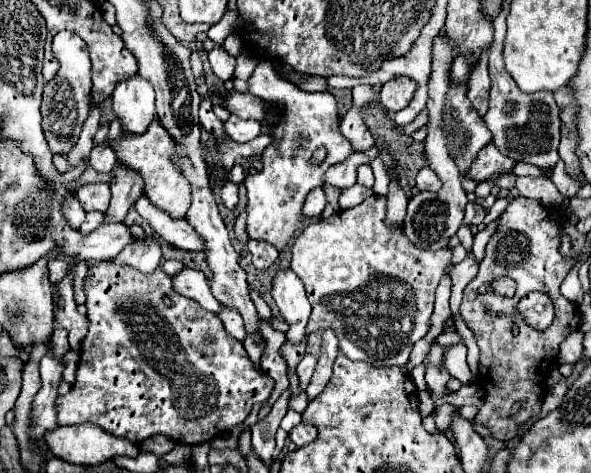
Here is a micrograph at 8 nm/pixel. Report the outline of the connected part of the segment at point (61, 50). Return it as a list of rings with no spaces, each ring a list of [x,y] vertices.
[[[59,32],[53,38],[53,54],[59,62],[57,76],[45,84],[43,90],[43,132],[49,142],[51,152],[67,154],[73,144],[79,138],[81,126],[89,112],[89,94],[91,94],[91,62],[89,62],[89,50],[85,42],[73,34],[73,32]]]

